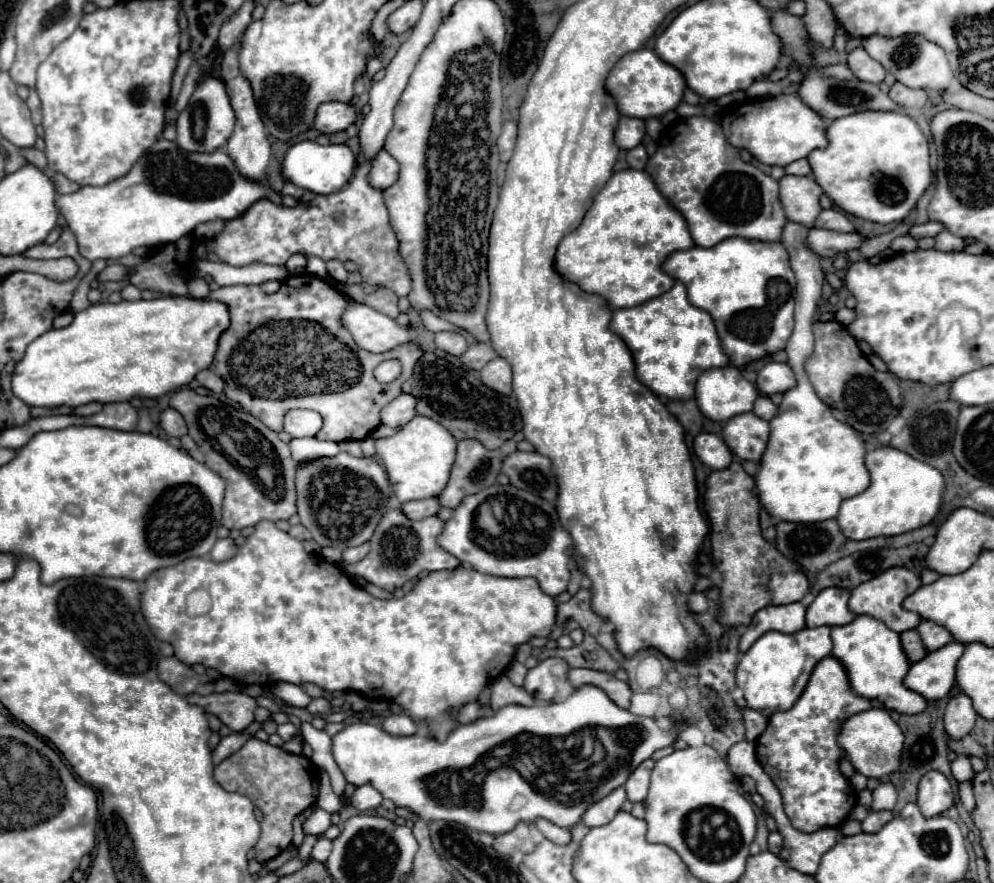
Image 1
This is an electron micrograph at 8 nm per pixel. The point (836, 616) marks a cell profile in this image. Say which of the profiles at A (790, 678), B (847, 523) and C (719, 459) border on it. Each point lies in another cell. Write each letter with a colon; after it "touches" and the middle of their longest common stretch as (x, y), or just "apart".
A: touches (818, 626)
B: apart
C: apart

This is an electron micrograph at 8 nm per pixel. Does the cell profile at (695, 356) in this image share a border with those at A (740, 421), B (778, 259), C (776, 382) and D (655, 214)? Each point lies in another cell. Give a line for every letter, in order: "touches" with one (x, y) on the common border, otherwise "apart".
A: apart
B: touches (708, 314)
C: apart
D: touches (646, 300)

